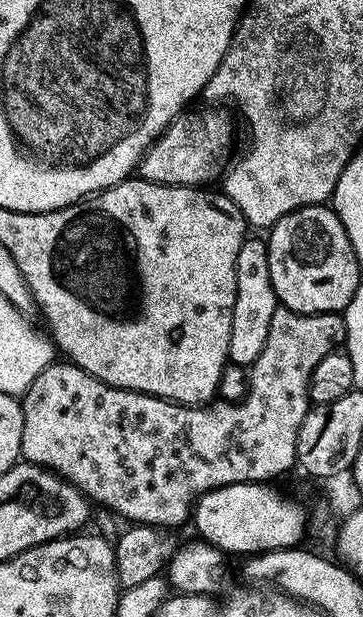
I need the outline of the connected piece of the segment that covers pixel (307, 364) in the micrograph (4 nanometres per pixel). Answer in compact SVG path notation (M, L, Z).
M282 306L276 307L269 326L269 334L265 338L265 346L261 350L259 357L255 359L255 363L250 365L246 395L234 405L235 412L206 412L208 409L203 406L177 404L174 400L164 400L158 396L147 396L144 392L128 392L125 388L111 388L107 384L102 384L97 377L91 376L84 368L80 368L74 362L66 362L67 364L54 362L41 370L39 376L22 397L22 455L30 463L44 465L50 468L51 471L59 473L63 479L70 480L72 484L79 487L79 491L87 497L88 501L95 503L96 500L97 503L104 504L107 508L112 508L117 515L131 520L127 522L134 522L139 526L160 526L159 524L164 524L167 528L173 527L174 524L183 524L186 520L188 523L193 516L193 502L198 501L199 497L204 496L205 493L211 492L215 488L224 488L226 484L271 482L274 476L279 476L282 472L289 471L291 467L293 469L296 467L297 438L301 430L301 422L309 411L307 387L311 384L311 375L317 366L317 362L321 362L321 358L325 358L325 354L332 351L333 344L331 344L331 339L338 332L340 335L343 331L343 322L338 315L302 316L299 312L290 312L290 310Z

